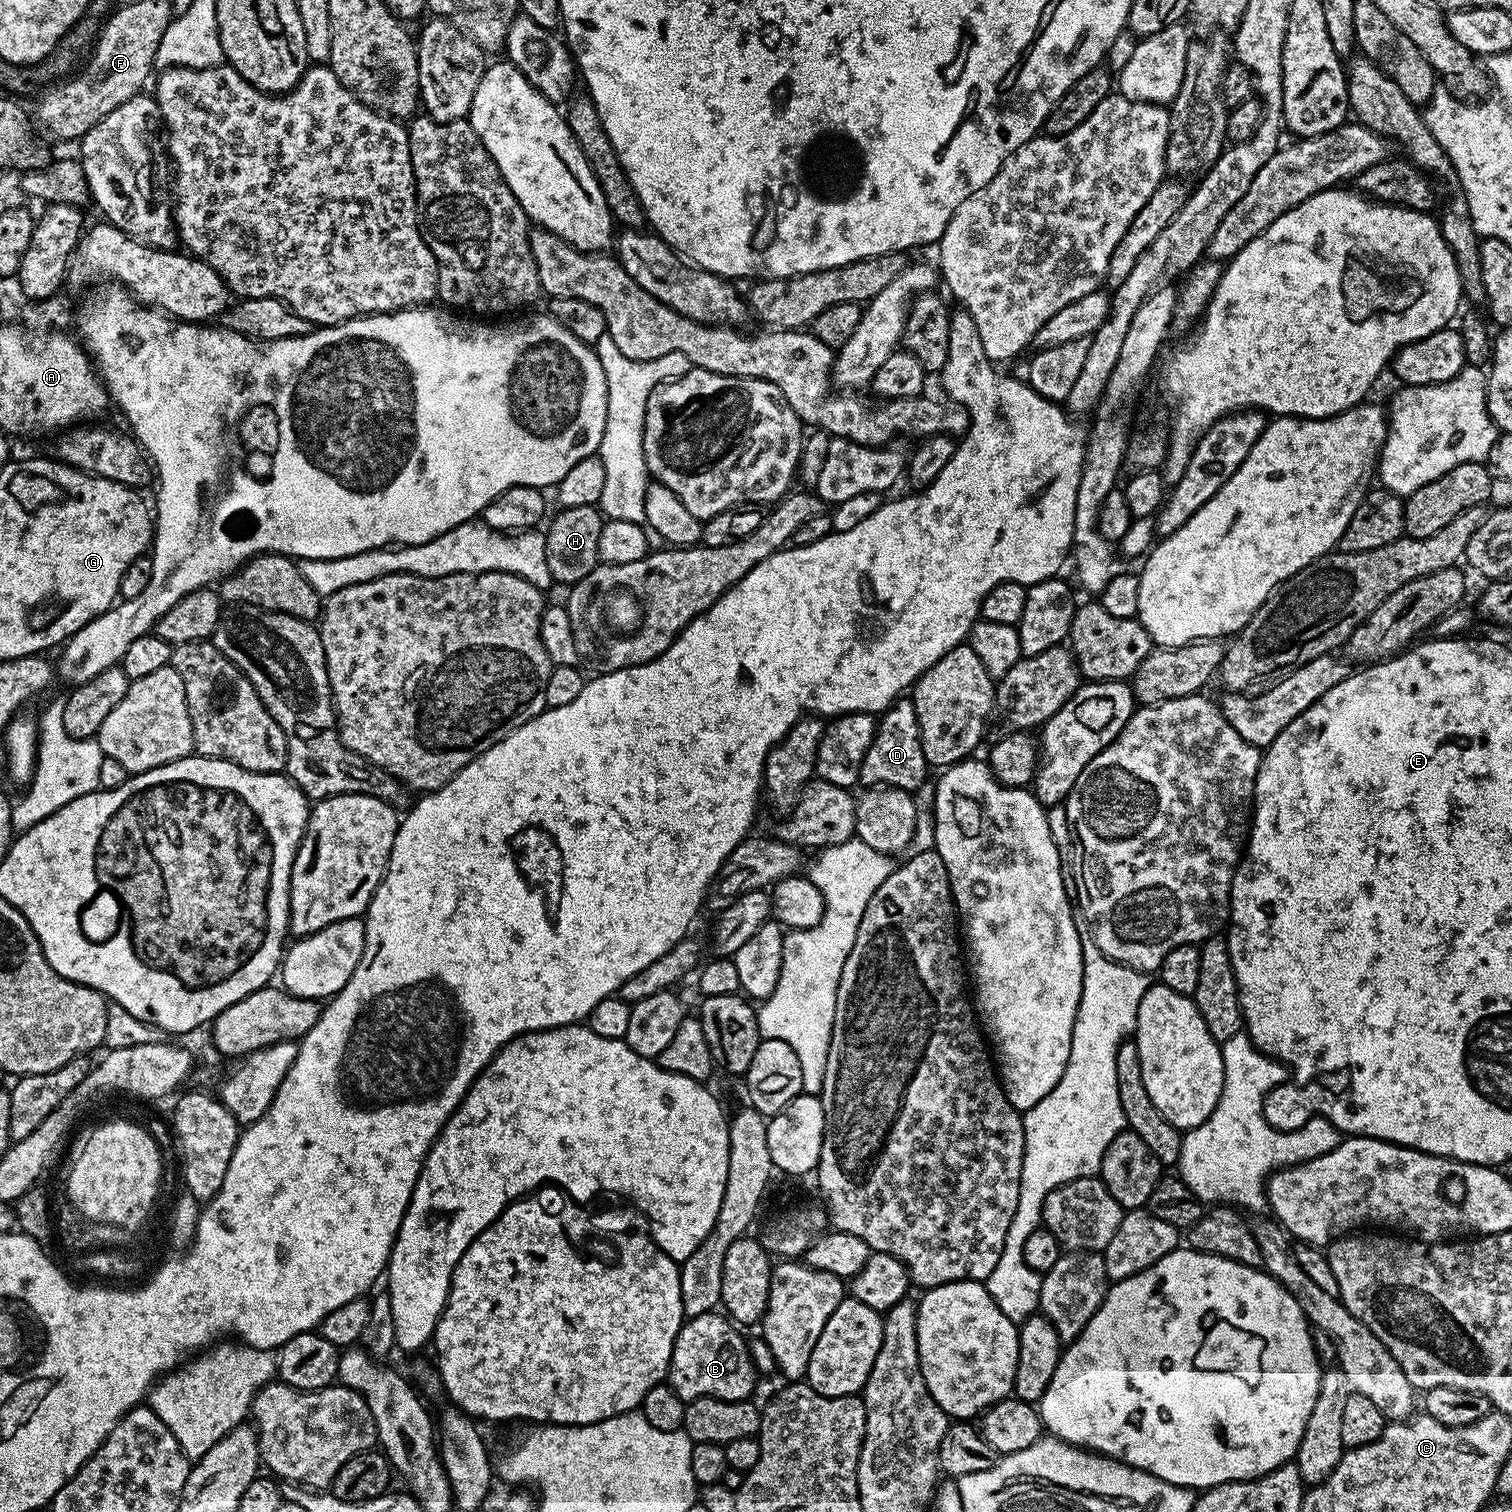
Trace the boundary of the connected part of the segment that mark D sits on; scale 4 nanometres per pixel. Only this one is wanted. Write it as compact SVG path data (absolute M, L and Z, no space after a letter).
M910 698L896 700L886 711L879 713L876 722L874 742L862 758L860 784L869 788L900 788L904 792L919 793L922 785L929 779L930 765L926 762L922 750L922 738L918 726L918 714Z

